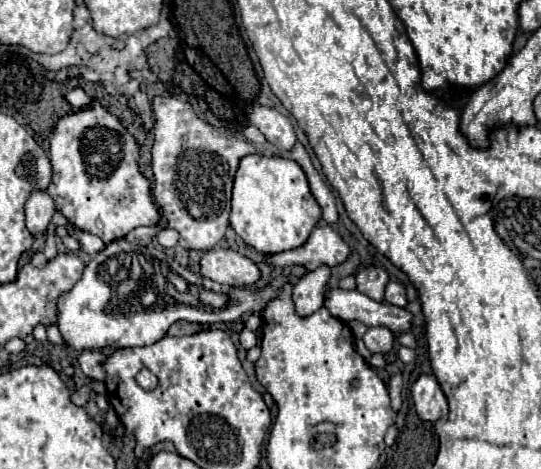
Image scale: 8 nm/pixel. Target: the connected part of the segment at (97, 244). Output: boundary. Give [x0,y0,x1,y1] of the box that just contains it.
[70,227,106,255]

